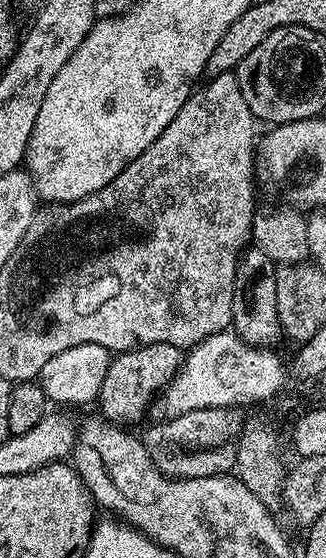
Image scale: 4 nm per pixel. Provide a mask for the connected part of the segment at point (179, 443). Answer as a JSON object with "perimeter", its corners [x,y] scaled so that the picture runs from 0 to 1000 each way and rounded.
{"perimeter":[[[598,731],[555,746],[503,749],[494,760],[466,760],[436,787],[460,828],[500,853],[534,860],[684,853],[724,837],[724,806],[736,792],[742,751],[724,731]]]}

